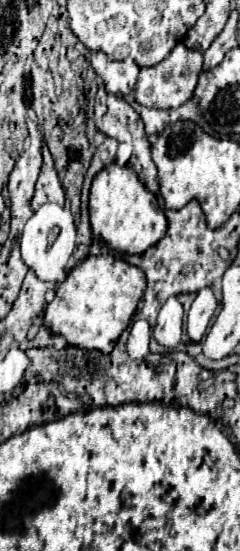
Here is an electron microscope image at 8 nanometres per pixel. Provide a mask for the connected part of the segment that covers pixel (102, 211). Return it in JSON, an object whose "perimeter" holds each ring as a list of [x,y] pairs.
{"perimeter":[[[108,164],[94,176],[90,186],[90,226],[92,234],[110,250],[122,254],[144,254],[164,236],[168,222],[156,196],[144,188],[132,168]]]}

